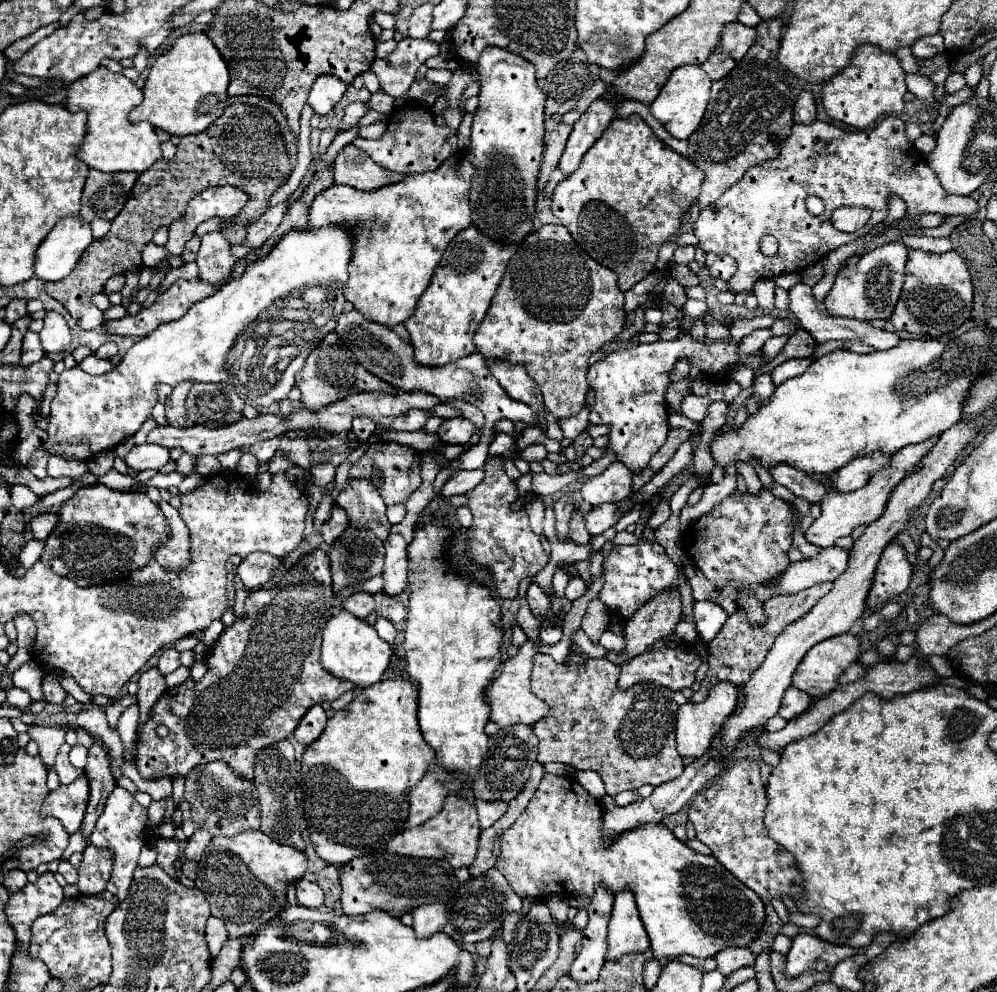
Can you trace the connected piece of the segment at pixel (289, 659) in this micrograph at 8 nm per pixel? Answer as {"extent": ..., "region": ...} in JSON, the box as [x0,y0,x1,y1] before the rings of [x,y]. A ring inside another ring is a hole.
{"extent":[136,548,352,780],"region":[[[320,548],[308,556],[302,556],[302,560],[284,572],[280,582],[272,588],[250,592],[244,602],[244,616],[238,616],[232,626],[226,626],[220,638],[208,648],[204,658],[208,672],[202,682],[186,680],[181,686],[170,688],[170,692],[154,704],[148,720],[140,724],[136,768],[142,772],[142,778],[156,780],[162,776],[172,778],[174,774],[188,776],[196,764],[224,760],[238,776],[252,780],[258,748],[272,746],[274,742],[290,736],[310,706],[324,700],[336,700],[344,692],[352,690],[352,684],[328,674],[318,660],[324,624],[332,616],[332,600],[330,560]],[[158,726],[168,728],[166,738],[156,734]]]}

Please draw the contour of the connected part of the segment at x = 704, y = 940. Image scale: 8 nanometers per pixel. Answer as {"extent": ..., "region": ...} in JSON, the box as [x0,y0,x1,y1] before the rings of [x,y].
{"extent":[496,774,764,960],"region":[[[546,774],[528,802],[522,816],[502,834],[500,856],[496,868],[506,876],[520,898],[542,900],[550,894],[558,896],[586,896],[596,894],[596,886],[604,884],[612,894],[630,890],[636,898],[640,918],[650,936],[650,948],[656,960],[690,954],[696,958],[710,958],[728,946],[748,946],[764,922],[764,904],[756,892],[734,878],[716,858],[704,856],[680,842],[666,824],[642,824],[632,832],[622,832],[616,840],[606,844],[602,832],[602,806],[582,788],[576,778]]]}

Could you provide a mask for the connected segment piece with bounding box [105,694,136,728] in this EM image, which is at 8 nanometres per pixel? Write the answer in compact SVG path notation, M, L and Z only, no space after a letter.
M128 694L128 696L124 696L124 698L120 698L120 700L114 701L114 703L110 703L106 707L107 710L105 710L105 715L112 728L116 728L119 718L126 706L130 706L130 704L134 704L134 702L136 702L136 696Z

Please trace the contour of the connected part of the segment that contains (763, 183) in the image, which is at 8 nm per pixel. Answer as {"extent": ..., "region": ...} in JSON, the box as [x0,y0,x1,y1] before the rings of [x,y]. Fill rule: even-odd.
{"extent":[694,116,978,292],"region":[[[888,116],[876,128],[862,132],[846,132],[820,120],[808,126],[794,124],[790,136],[774,136],[772,144],[778,146],[780,156],[776,156],[776,160],[764,160],[764,164],[756,168],[748,168],[744,180],[728,188],[710,208],[704,208],[694,226],[694,234],[704,252],[736,258],[738,270],[728,280],[732,292],[750,290],[760,278],[776,278],[778,274],[804,270],[820,262],[828,252],[860,238],[888,216],[890,196],[900,196],[908,202],[906,224],[902,228],[916,228],[910,220],[920,212],[970,216],[978,210],[974,198],[948,196],[940,188],[924,156],[916,156],[900,118]],[[812,194],[824,202],[824,214],[820,216],[808,214],[806,198]],[[842,206],[868,208],[872,210],[872,218],[858,232],[840,232],[830,222],[830,216]],[[768,234],[776,236],[780,244],[774,256],[764,256],[760,252],[760,242]]]}

